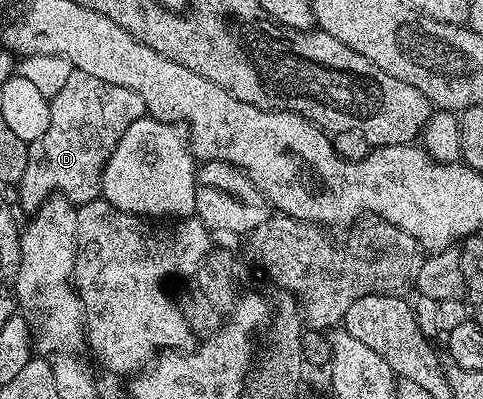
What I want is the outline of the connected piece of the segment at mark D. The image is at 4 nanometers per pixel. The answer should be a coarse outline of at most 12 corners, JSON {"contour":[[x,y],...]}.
{"contour":[[74,69],[29,142],[18,201],[100,197],[104,162],[147,116],[136,91]]}

